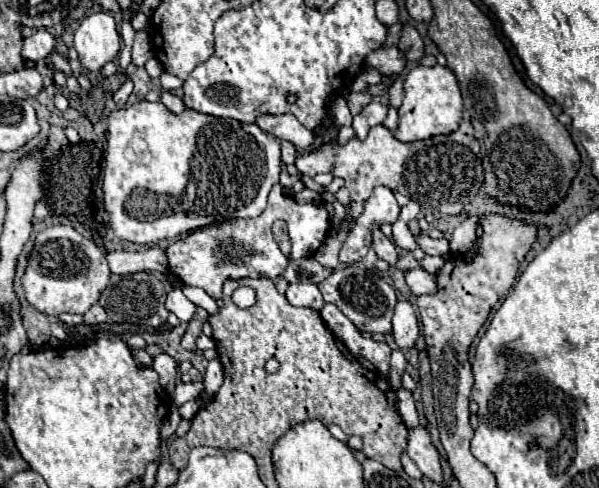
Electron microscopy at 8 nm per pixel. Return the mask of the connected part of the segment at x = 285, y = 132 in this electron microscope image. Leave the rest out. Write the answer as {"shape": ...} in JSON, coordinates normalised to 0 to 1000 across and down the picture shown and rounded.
{"shape":[[[437,234],[427,242],[427,258],[444,275],[487,291],[501,307],[514,303],[524,287],[524,275],[514,262],[508,262],[487,234],[467,234],[467,238]]]}

